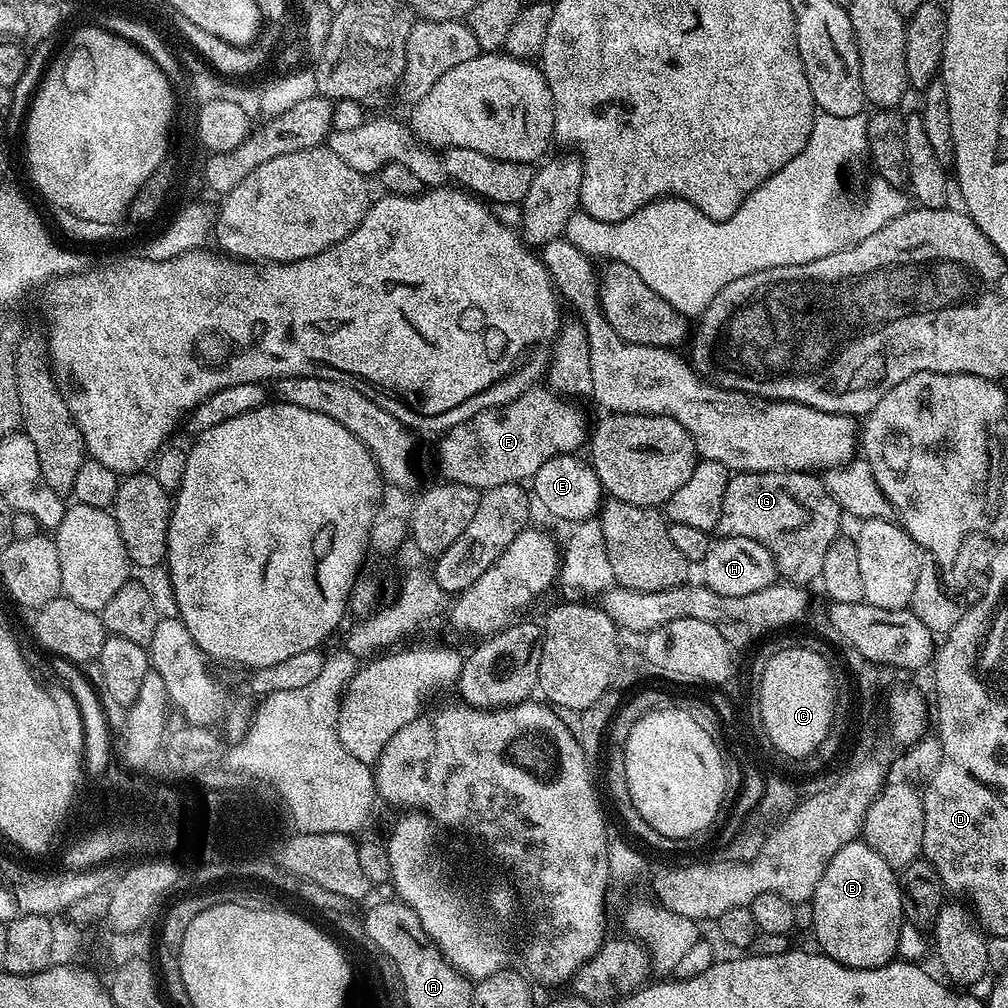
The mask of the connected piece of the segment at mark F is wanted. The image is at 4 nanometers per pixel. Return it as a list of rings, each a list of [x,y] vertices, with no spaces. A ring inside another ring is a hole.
[[[547,387],[536,388],[525,396],[520,396],[505,412],[485,410],[465,424],[460,424],[443,437],[440,444],[440,453],[436,460],[440,463],[440,472],[449,484],[461,484],[467,488],[487,490],[498,488],[507,484],[520,484],[531,481],[538,466],[550,462],[550,458],[561,454],[572,454],[576,448],[585,447],[586,428],[584,432],[584,416],[575,408],[575,403],[561,398],[556,392]]]

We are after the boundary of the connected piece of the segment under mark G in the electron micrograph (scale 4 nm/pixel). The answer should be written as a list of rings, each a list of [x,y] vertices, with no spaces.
[[[742,472],[733,475],[728,482],[728,490],[726,498],[722,504],[722,514],[720,515],[720,523],[718,525],[718,532],[721,537],[733,536],[734,538],[750,538],[754,542],[758,542],[766,548],[776,560],[776,566],[779,575],[785,581],[791,582],[794,585],[808,586],[813,582],[819,581],[822,574],[822,564],[826,562],[826,552],[830,550],[830,546],[841,535],[840,532],[840,516],[842,517],[842,509],[836,503],[831,494],[824,489],[824,481],[819,475],[810,472]]]

